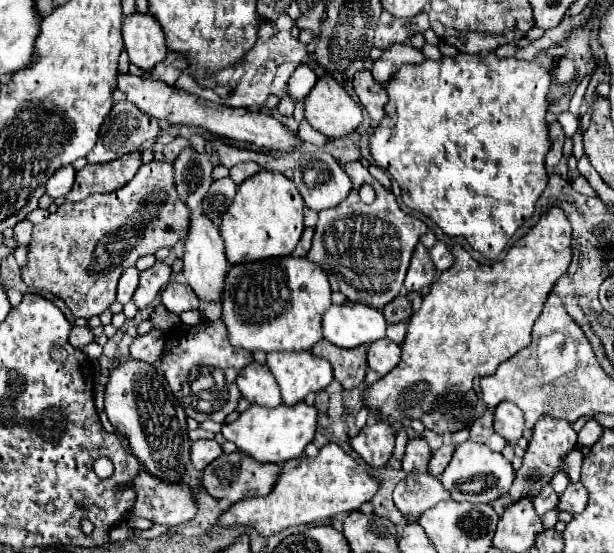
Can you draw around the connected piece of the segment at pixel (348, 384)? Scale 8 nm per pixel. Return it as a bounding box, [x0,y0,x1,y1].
[312,340,368,390]

